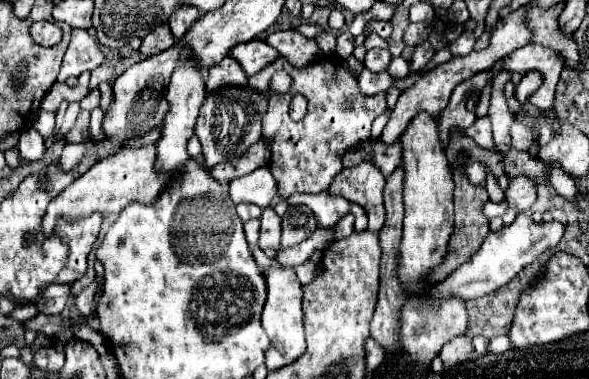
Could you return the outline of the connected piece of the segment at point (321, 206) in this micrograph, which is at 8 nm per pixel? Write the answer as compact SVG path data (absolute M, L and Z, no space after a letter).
M327 191L319 195L307 195L307 193L293 193L286 199L288 205L307 205L321 229L329 229L339 223L345 215L354 215L356 217L356 232L360 233L367 229L368 219L362 206L357 203L351 203L347 199L339 199L335 195L327 195Z

